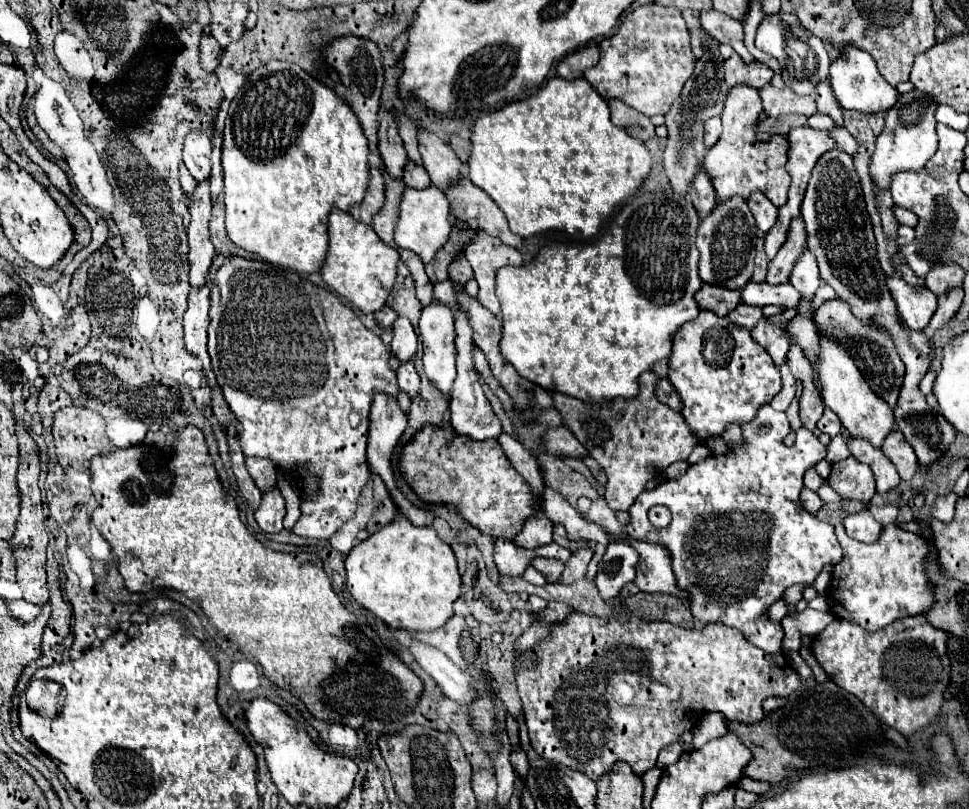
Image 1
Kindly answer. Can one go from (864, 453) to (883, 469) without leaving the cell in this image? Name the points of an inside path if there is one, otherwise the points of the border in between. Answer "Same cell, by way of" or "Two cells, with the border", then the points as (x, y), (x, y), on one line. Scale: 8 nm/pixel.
Same cell, by way of (876, 457)

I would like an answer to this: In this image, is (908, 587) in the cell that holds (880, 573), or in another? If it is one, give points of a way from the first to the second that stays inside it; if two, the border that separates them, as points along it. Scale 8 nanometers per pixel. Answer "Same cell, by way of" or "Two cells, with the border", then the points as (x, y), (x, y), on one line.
Same cell, by way of (899, 570)

